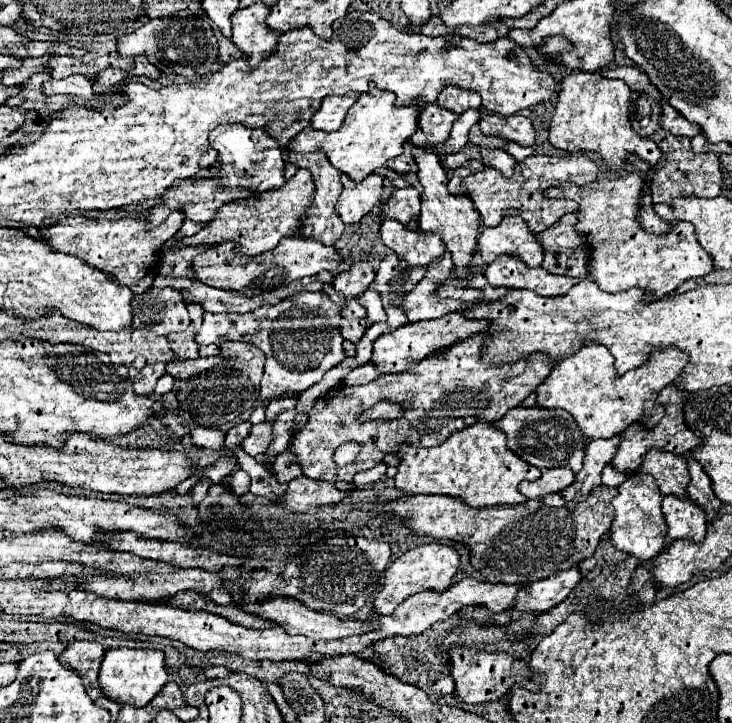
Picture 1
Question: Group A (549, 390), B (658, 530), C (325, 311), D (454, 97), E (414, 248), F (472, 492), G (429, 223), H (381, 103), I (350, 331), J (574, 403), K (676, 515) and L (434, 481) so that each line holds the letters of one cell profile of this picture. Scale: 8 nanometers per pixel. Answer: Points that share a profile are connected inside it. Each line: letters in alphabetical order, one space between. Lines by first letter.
A J
B
C
D
E
F L
G
H
I
K

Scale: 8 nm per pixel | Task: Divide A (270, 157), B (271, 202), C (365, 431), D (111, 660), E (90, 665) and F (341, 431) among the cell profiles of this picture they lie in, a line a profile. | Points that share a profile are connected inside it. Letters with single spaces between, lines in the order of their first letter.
A
B
C F
D
E

